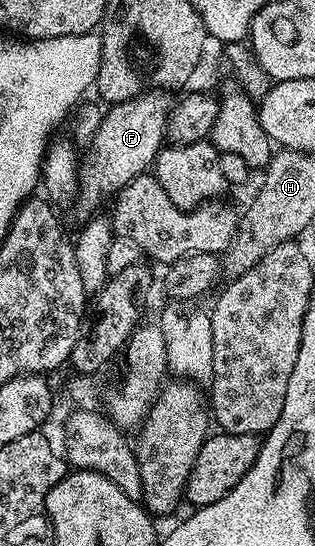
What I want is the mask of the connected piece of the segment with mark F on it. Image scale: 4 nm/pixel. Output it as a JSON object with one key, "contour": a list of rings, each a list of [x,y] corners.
{"contour":[[[162,90],[146,92],[143,96],[111,104],[103,111],[100,128],[92,142],[85,145],[78,162],[76,205],[82,218],[97,213],[106,195],[116,194],[153,165],[166,140],[166,119],[172,107],[172,100],[166,96],[169,95]]]}

